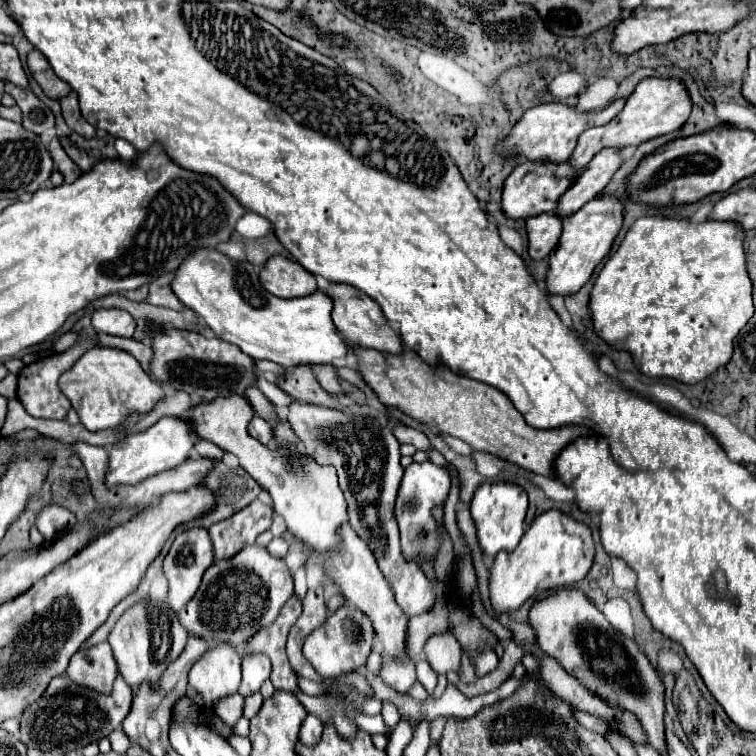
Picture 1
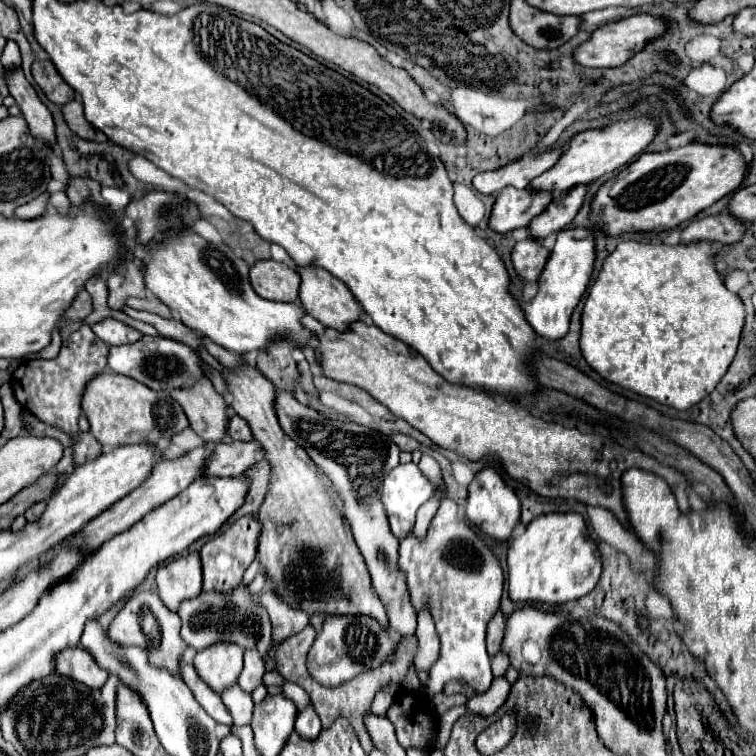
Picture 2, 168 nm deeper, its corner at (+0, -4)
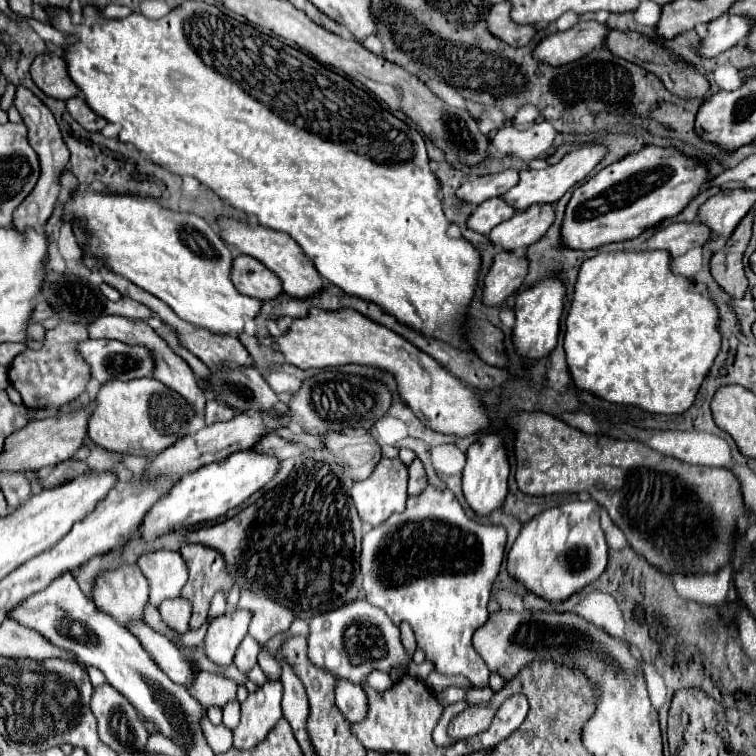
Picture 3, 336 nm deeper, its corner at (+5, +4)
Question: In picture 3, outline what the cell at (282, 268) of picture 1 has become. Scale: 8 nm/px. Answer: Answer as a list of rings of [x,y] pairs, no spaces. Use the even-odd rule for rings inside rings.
[[[238,255],[232,261],[230,279],[242,295],[260,301],[270,301],[282,291],[280,279],[276,279],[276,275],[270,275],[270,271],[266,271],[258,259],[250,259],[248,255]]]

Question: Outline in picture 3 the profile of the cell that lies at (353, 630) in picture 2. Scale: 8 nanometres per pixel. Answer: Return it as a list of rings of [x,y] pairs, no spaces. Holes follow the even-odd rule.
[[[352,601],[310,619],[308,657],[316,667],[322,667],[334,677],[352,683],[366,681],[366,677],[374,669],[390,671],[394,665],[400,665],[406,671],[410,663],[410,657],[404,653],[404,647],[400,643],[398,625],[390,623],[390,619],[382,615],[382,611],[370,607],[370,603],[366,601]]]

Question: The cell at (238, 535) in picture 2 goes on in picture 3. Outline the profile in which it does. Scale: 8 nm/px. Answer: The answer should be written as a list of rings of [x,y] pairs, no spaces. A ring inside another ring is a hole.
[[[182,543],[180,553],[190,571],[188,583],[184,585],[180,599],[186,599],[192,605],[190,631],[196,631],[206,621],[206,613],[214,593],[228,593],[232,587],[232,579],[226,573],[224,559],[214,553],[214,549]]]

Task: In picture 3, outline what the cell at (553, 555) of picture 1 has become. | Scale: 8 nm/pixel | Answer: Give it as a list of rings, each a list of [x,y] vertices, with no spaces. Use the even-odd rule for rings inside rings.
[[[590,499],[586,503],[572,501],[554,509],[548,509],[536,515],[528,525],[522,527],[510,555],[508,555],[508,573],[524,583],[528,591],[548,601],[564,601],[576,591],[582,591],[586,585],[594,583],[606,569],[608,563],[608,547],[604,541],[604,533],[600,529],[598,505]]]

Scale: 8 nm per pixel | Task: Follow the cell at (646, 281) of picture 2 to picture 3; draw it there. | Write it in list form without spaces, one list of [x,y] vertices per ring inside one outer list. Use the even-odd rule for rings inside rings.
[[[618,251],[598,253],[580,265],[572,305],[566,317],[564,351],[570,377],[580,391],[588,391],[608,403],[634,405],[646,413],[680,415],[696,397],[720,347],[718,309],[710,297],[692,291],[688,277],[670,271],[666,251]]]

